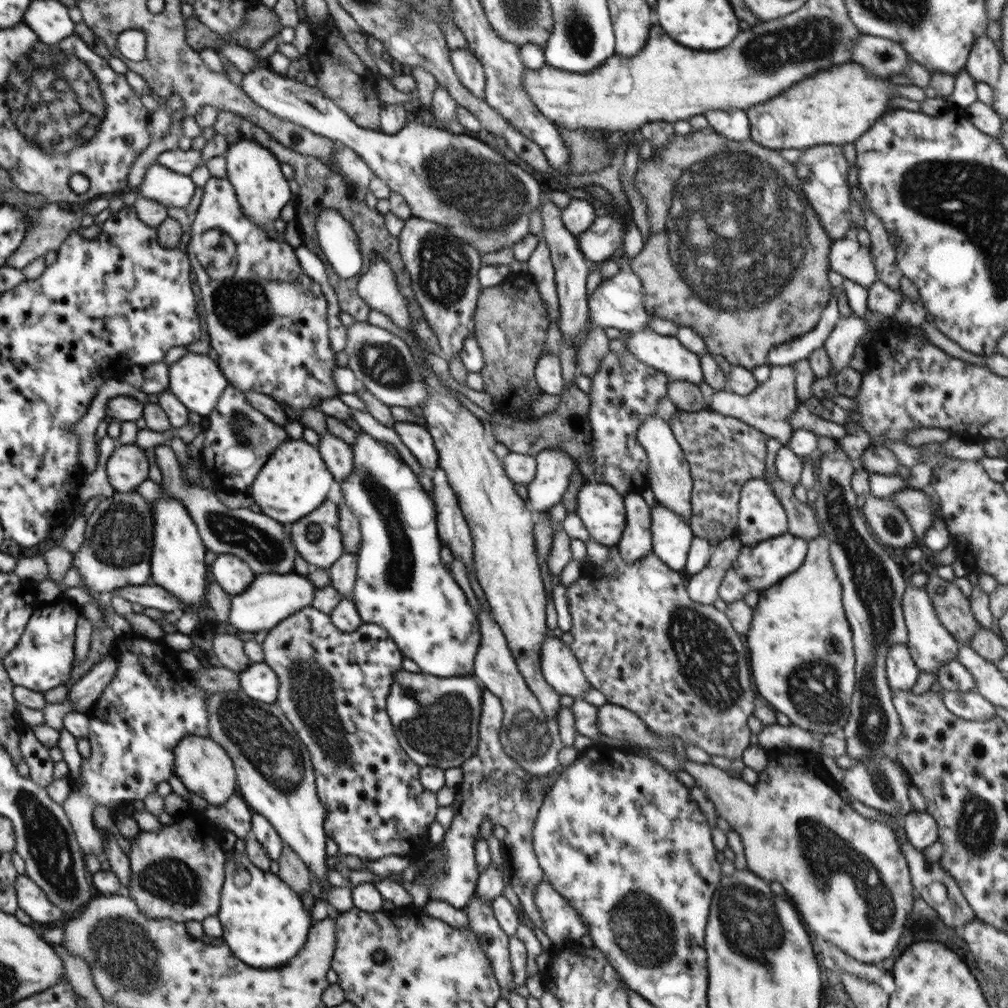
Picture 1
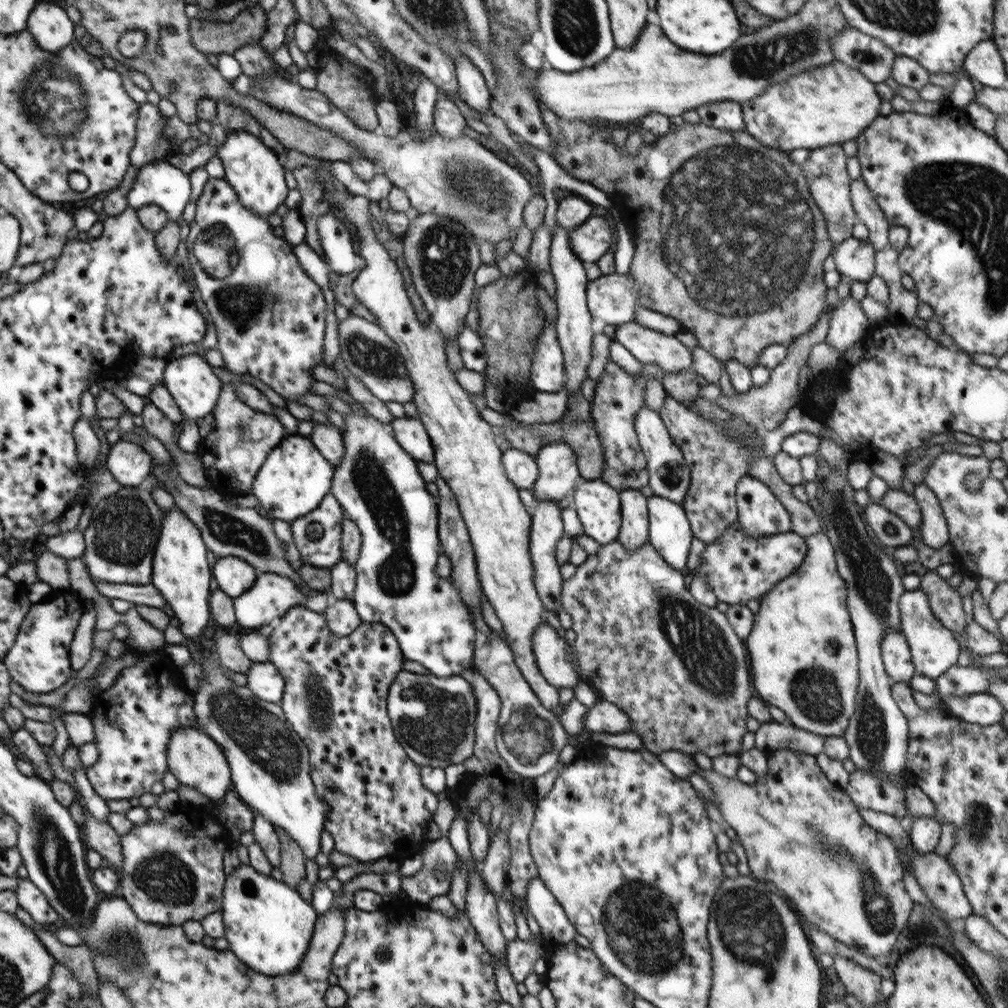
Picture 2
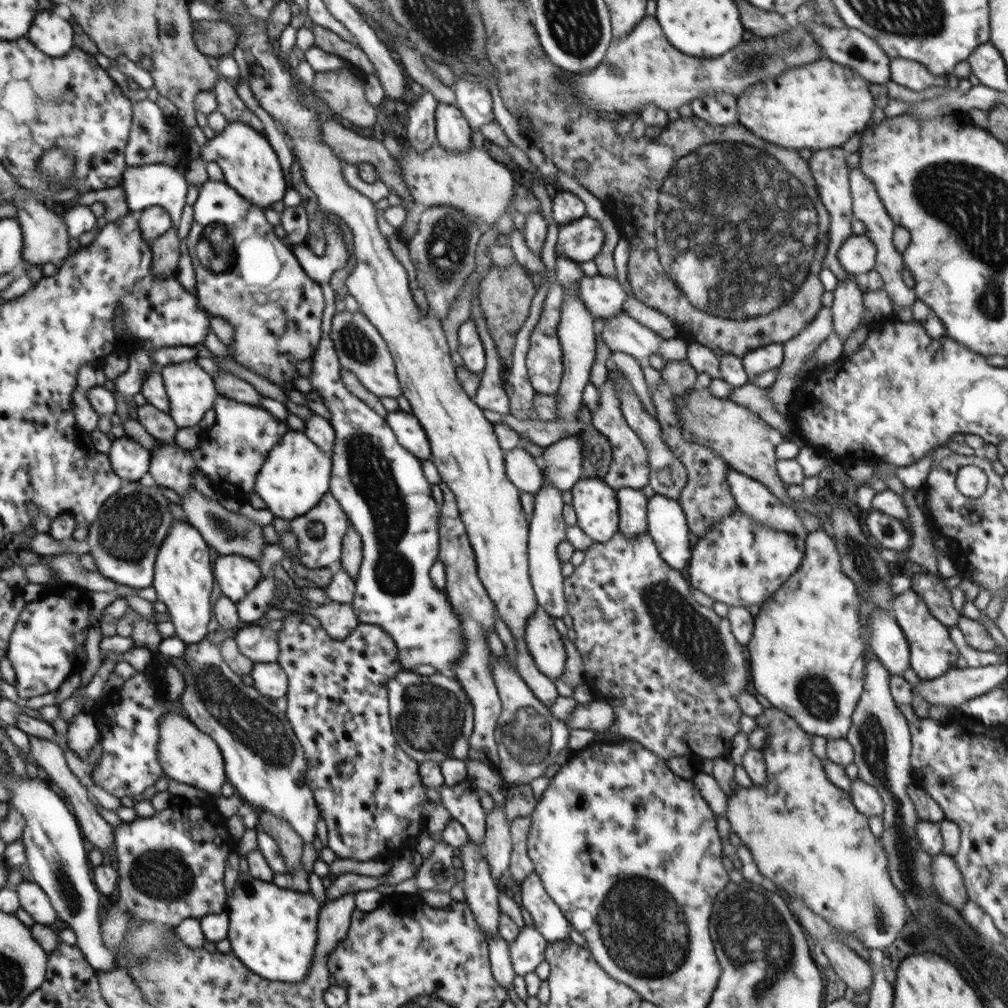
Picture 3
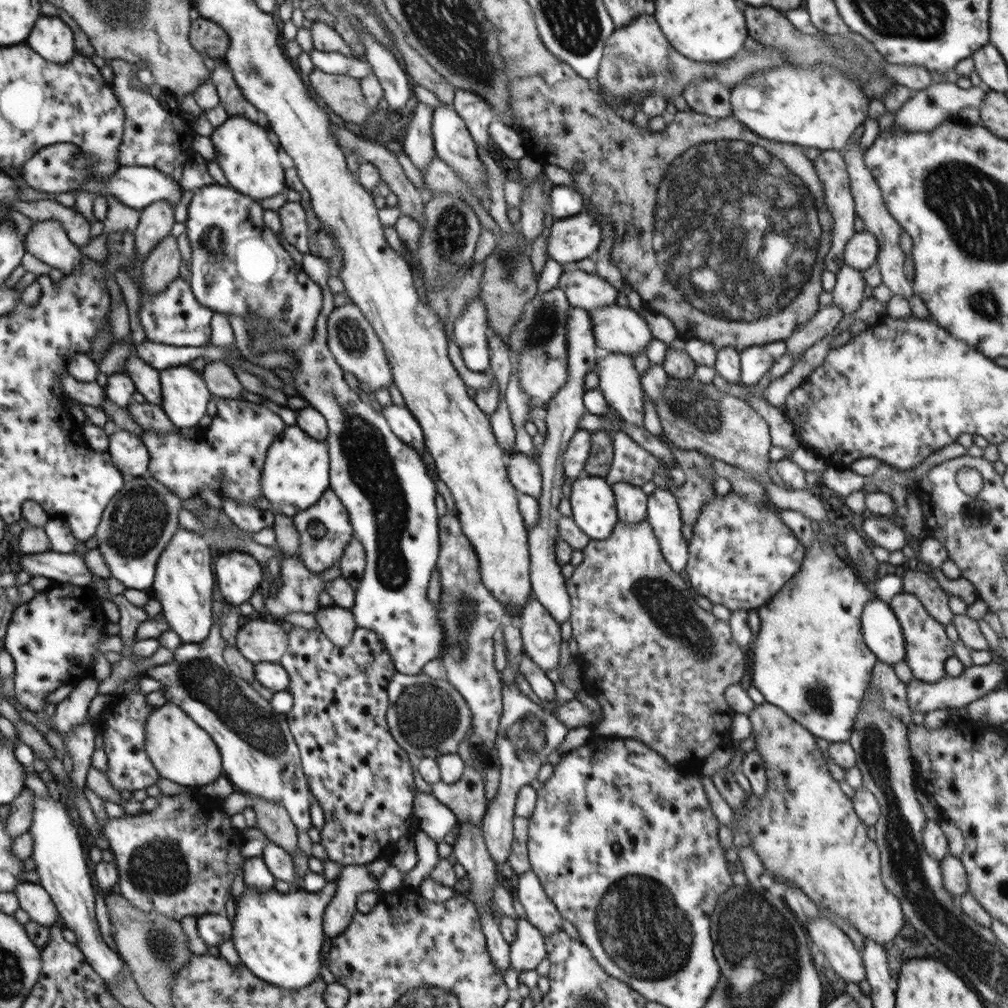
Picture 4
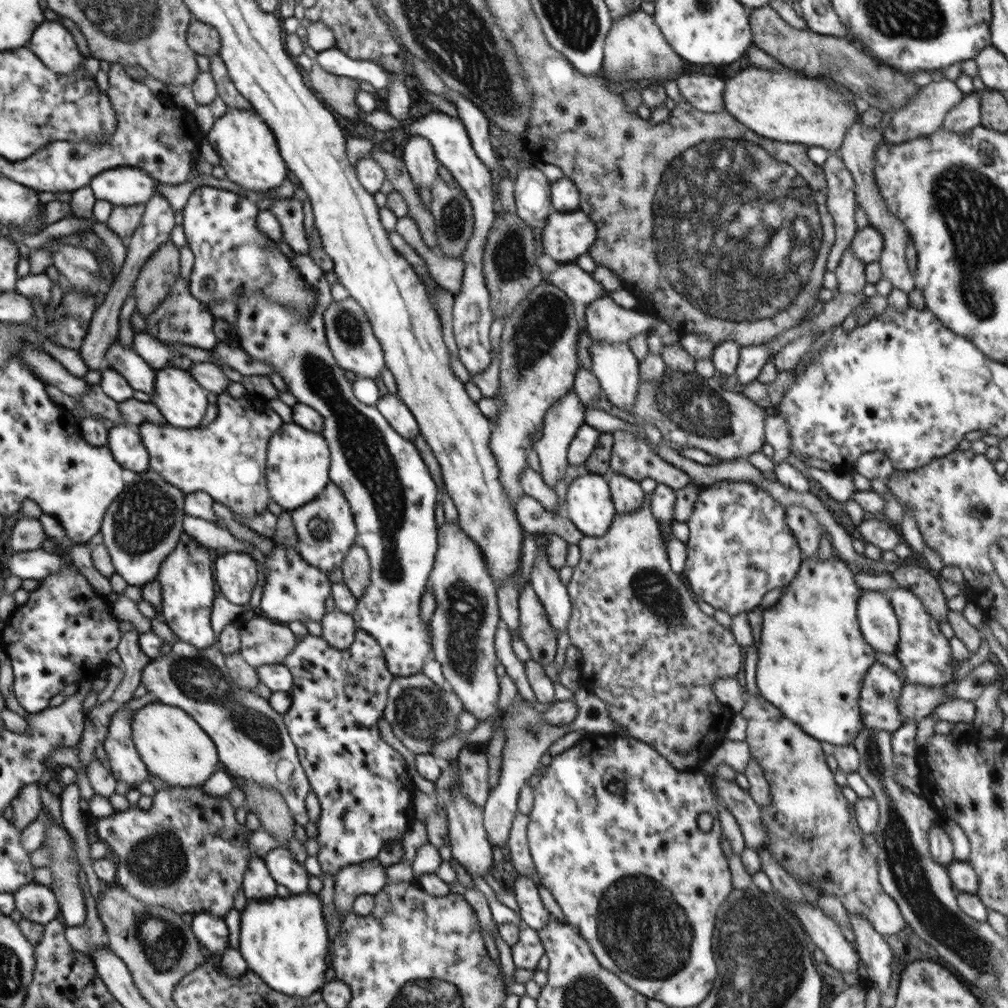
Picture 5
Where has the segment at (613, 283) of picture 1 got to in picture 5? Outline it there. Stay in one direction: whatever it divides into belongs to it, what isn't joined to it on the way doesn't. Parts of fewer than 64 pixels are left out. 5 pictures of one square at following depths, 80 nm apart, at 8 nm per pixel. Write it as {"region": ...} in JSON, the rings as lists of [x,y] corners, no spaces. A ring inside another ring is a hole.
{"region":[[[574,262],[557,263],[551,272],[549,282],[560,288],[573,304],[588,306],[605,294],[610,295],[589,272],[584,272]]]}

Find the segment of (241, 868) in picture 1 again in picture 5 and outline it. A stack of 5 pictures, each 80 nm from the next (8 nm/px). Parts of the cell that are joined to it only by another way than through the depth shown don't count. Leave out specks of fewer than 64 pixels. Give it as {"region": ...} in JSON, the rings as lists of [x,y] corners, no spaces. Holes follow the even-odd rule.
{"region":[[[316,893],[247,901],[241,912],[239,953],[250,971],[282,994],[307,999],[326,984],[331,976],[328,942],[328,924]]]}

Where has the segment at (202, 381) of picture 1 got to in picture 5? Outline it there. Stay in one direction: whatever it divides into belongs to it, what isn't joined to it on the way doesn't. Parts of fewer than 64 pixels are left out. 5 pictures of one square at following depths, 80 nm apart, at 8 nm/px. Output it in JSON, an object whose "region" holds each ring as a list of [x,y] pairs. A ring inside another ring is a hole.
{"region":[[[168,366],[156,370],[154,394],[151,397],[167,423],[178,428],[200,425],[209,393],[186,369]]]}

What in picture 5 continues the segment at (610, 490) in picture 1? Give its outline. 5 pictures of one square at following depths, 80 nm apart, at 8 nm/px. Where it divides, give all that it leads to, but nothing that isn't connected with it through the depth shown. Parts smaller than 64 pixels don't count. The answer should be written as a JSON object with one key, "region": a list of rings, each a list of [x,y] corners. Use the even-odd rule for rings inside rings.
{"region":[[[586,472],[568,485],[565,513],[585,536],[604,536],[615,517],[608,478]]]}

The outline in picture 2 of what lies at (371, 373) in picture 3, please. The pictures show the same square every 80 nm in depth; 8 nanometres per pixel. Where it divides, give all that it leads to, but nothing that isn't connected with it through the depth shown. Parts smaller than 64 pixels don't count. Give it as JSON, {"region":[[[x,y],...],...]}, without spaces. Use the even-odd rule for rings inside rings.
{"region":[[[353,315],[340,321],[338,340],[340,354],[346,368],[350,371],[377,399],[382,402],[413,402],[415,390],[412,379],[404,366],[398,345],[388,338],[384,329],[375,323],[370,323],[363,317]]]}

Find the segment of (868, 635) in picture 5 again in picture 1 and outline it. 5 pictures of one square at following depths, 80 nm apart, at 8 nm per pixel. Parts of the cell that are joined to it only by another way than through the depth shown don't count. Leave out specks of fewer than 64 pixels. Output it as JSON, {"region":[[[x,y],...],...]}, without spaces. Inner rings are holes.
{"region":[[[893,644],[886,659],[888,685],[896,696],[902,696],[915,686],[920,670],[913,661],[906,644]]]}

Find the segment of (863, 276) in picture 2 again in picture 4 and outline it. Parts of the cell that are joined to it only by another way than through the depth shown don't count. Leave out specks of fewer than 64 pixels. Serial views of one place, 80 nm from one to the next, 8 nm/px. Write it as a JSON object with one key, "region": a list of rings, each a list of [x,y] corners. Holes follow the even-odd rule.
{"region":[[[866,230],[855,232],[844,249],[844,264],[864,271],[876,262],[879,244],[876,237]]]}

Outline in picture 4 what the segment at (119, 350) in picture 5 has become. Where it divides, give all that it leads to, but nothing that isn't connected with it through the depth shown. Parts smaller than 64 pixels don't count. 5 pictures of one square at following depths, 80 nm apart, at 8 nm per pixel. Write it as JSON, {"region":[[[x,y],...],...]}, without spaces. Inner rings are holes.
{"region":[[[133,354],[125,364],[124,373],[129,374],[136,390],[150,404],[162,404],[162,391],[159,370]]]}

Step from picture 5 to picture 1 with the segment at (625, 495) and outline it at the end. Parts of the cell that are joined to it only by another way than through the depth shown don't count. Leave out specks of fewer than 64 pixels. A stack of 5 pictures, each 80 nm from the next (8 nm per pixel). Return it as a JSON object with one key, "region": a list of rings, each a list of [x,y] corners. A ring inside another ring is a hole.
{"region":[[[628,493],[623,499],[627,519],[617,546],[624,561],[632,564],[652,551],[651,508],[640,493]]]}

